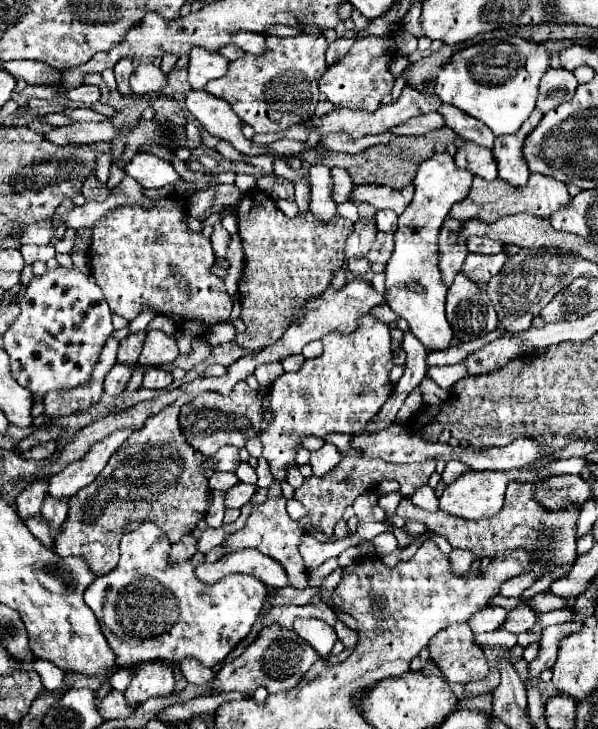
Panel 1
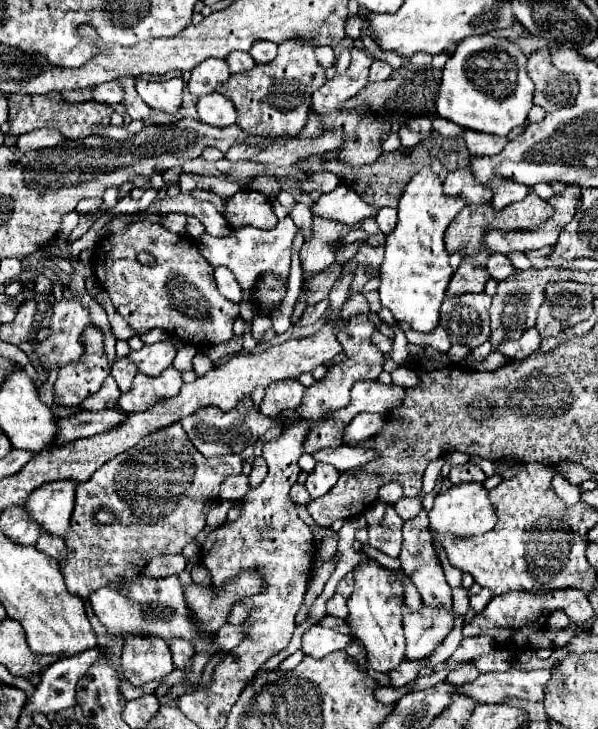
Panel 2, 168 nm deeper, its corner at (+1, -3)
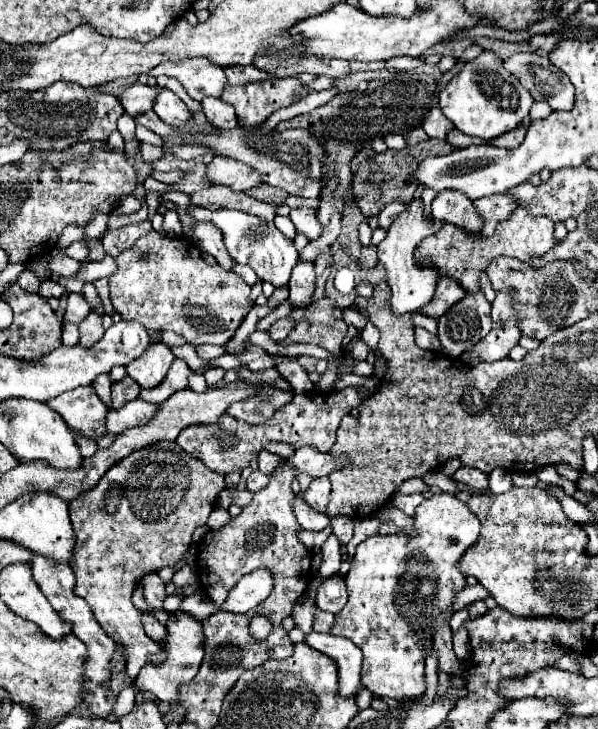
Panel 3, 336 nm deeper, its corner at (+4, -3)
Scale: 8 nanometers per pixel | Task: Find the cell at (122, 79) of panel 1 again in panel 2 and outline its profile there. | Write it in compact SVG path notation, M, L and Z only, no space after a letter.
M125 77L125 79L119 79L119 83L123 83L123 87L125 87L125 103L123 105L127 107L127 113L131 115L131 119L149 121L153 109L149 105L145 105L143 99L137 95L135 79L133 77Z

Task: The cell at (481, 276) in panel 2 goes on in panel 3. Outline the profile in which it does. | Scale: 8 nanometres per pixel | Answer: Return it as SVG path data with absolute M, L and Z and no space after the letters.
M440 279L434 299L420 311L422 315L430 315L430 317L440 317L446 309L450 309L458 299L462 299L466 295L466 291L462 291L462 287L458 287L458 283L454 283L454 279Z

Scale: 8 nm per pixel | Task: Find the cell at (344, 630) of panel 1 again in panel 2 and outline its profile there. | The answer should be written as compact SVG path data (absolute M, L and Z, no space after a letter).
M327 615L327 617L323 617L321 619L321 625L323 627L329 627L329 629L335 629L335 631L339 631L339 633L351 633L349 631L349 627L347 627L347 623L343 621L343 619L337 619L337 617L331 617L331 615Z

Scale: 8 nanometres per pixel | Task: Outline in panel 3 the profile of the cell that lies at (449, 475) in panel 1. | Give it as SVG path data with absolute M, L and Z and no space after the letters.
M460 467L454 477L452 477L456 483L464 483L466 487L470 489L476 489L476 491L486 491L488 489L488 475L478 471L478 469L472 469L472 467Z

